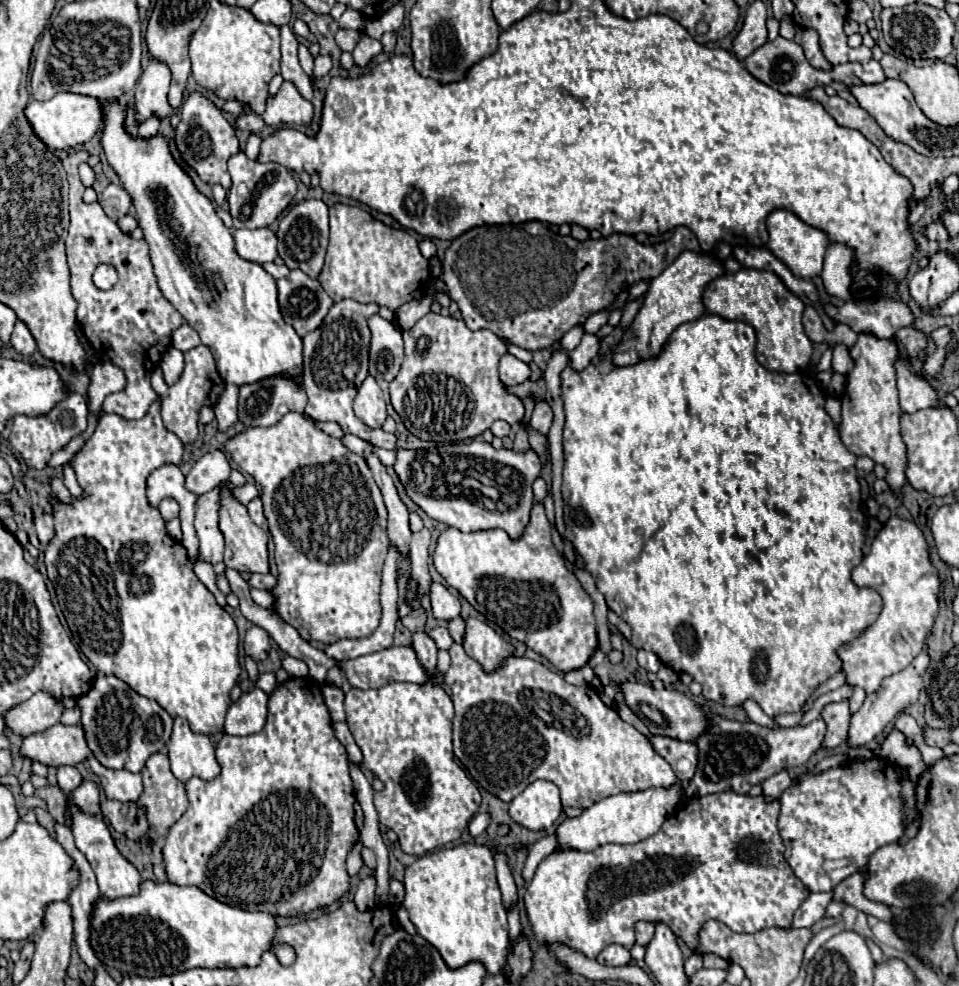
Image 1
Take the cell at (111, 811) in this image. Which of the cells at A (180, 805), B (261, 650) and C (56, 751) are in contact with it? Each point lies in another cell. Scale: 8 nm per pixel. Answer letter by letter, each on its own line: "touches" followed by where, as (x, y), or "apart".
A: touches (146, 818)
B: apart
C: apart

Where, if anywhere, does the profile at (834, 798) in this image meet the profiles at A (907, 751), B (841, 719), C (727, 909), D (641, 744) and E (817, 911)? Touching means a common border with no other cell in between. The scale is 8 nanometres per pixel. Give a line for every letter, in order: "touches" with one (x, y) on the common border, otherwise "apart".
A: touches (892, 764)
B: apart
C: touches (784, 851)
D: apart
E: touches (821, 891)

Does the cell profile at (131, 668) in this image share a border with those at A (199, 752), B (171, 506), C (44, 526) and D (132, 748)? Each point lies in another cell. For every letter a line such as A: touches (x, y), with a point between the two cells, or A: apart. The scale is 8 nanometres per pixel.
A: touches (190, 726)
B: touches (161, 515)
C: touches (54, 530)
D: touches (138, 693)

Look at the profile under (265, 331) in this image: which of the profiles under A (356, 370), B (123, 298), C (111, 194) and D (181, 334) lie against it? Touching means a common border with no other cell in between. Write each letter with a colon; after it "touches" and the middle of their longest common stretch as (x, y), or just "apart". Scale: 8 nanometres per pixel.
A: touches (302, 360)
B: touches (158, 284)
C: touches (128, 194)
D: touches (194, 331)

